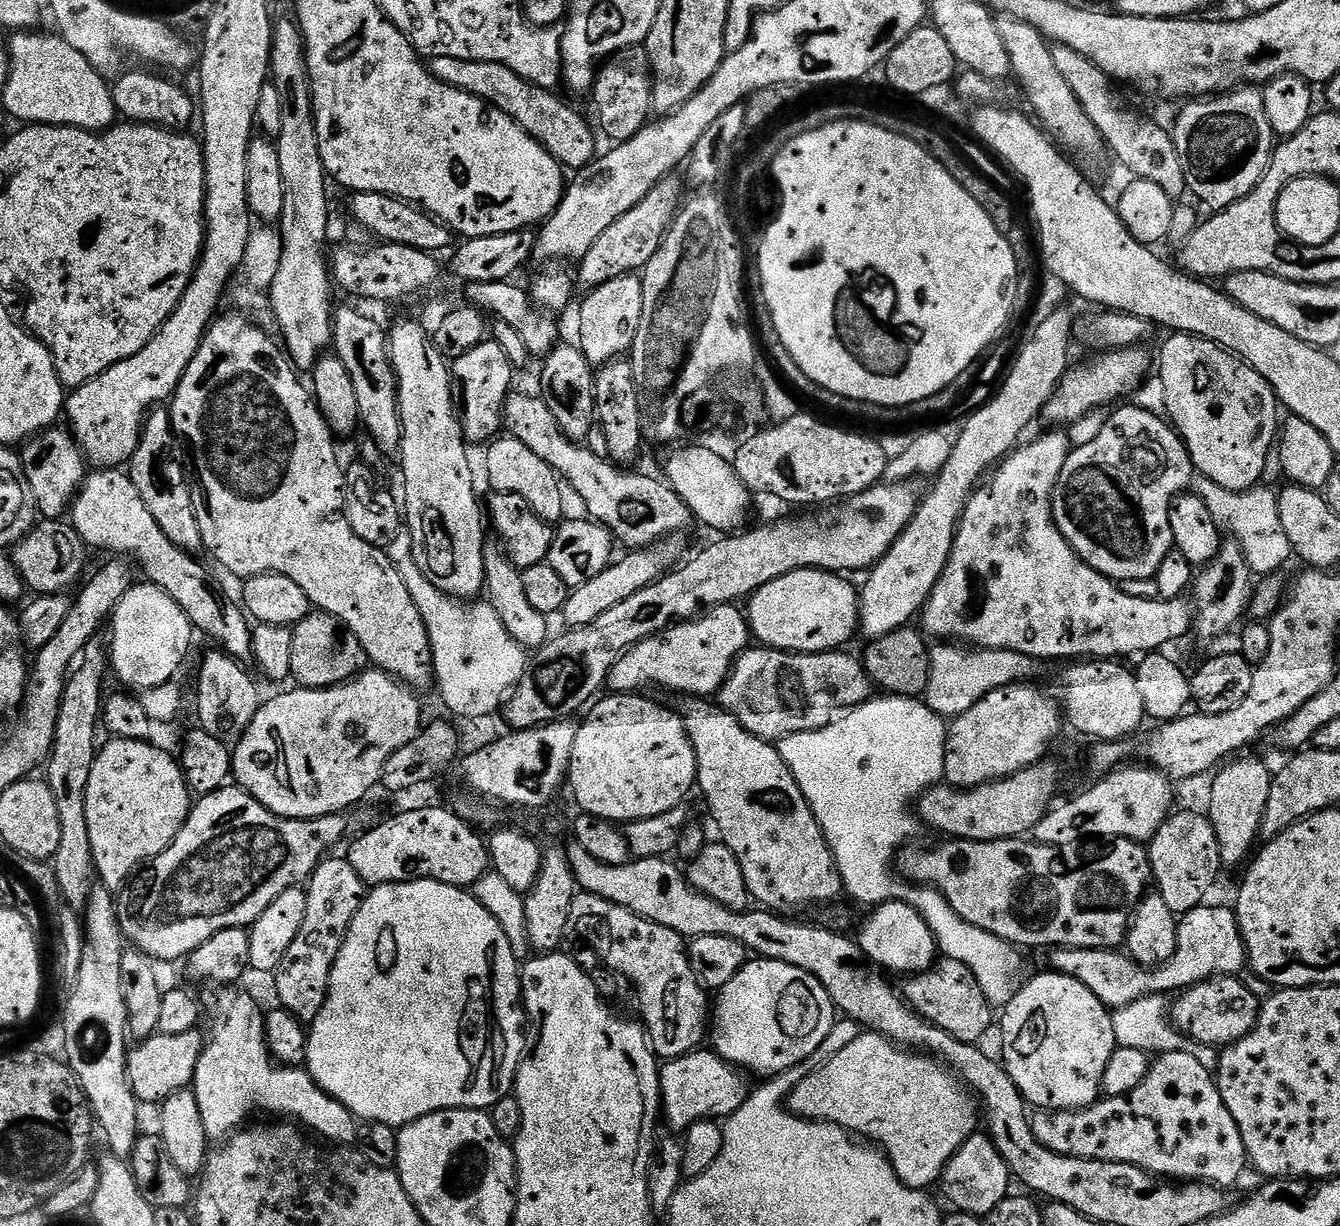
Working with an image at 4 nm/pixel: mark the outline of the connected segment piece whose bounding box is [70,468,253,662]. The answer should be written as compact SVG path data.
M101 468L92 470L84 477L84 486L70 509L70 523L89 549L105 548L117 557L131 558L144 571L143 579L160 588L186 614L193 629L197 633L205 632L212 640L217 640L219 647L229 656L248 662L252 655L253 625L243 607L232 600L227 600L216 589L216 580L196 561L191 552L183 552L166 534L162 534L162 526L154 522L150 510L146 510L146 502L142 502L138 489L127 471L120 468Z

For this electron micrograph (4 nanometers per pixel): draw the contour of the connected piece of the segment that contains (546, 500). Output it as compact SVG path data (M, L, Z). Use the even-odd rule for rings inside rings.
M504 434L493 439L486 449L488 453L484 456L484 472L488 475L489 489L492 492L518 494L521 498L526 498L526 502L530 502L530 510L534 510L534 514L538 514L538 518L547 524L556 526L565 519L565 489L560 477L549 464L538 458L538 454L534 454L534 450L530 450L530 446L526 446L526 442Z

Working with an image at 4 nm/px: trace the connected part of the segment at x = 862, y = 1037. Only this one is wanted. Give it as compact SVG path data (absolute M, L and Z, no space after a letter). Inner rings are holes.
M867 1030L861 1031L860 1035L854 1038L854 1042L850 1042L850 1046L838 1050L838 1054L834 1054L829 1060L817 1063L812 1072L806 1074L806 1078L802 1078L802 1082L798 1082L798 1086L794 1086L794 1090L788 1095L786 1108L787 1111L793 1112L795 1116L804 1117L805 1120L825 1120L827 1124L837 1124L845 1132L855 1134L857 1137L879 1146L884 1155L888 1157L888 1161L894 1166L900 1181L906 1186L921 1190L931 1189L931 1184L933 1187L939 1181L940 1176L944 1173L945 1166L950 1162L950 1158L954 1158L957 1150L978 1131L977 1097L965 1087L951 1067L945 1066L939 1059L933 1058L931 1055L921 1054L916 1050L901 1050L886 1037Z

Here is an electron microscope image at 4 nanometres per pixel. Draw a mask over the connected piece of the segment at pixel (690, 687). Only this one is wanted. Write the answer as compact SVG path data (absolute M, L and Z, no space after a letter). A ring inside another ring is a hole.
M719 604L717 608L707 609L693 619L665 628L657 636L646 638L641 644L629 648L626 655L612 667L607 687L616 694L636 694L641 690L648 690L644 688L650 687L651 684L657 684L658 687L669 688L672 692L685 692L685 697L688 698L715 697L726 682L726 678L732 673L736 659L750 644L747 615L741 609L739 612L738 609L739 607L730 604Z

